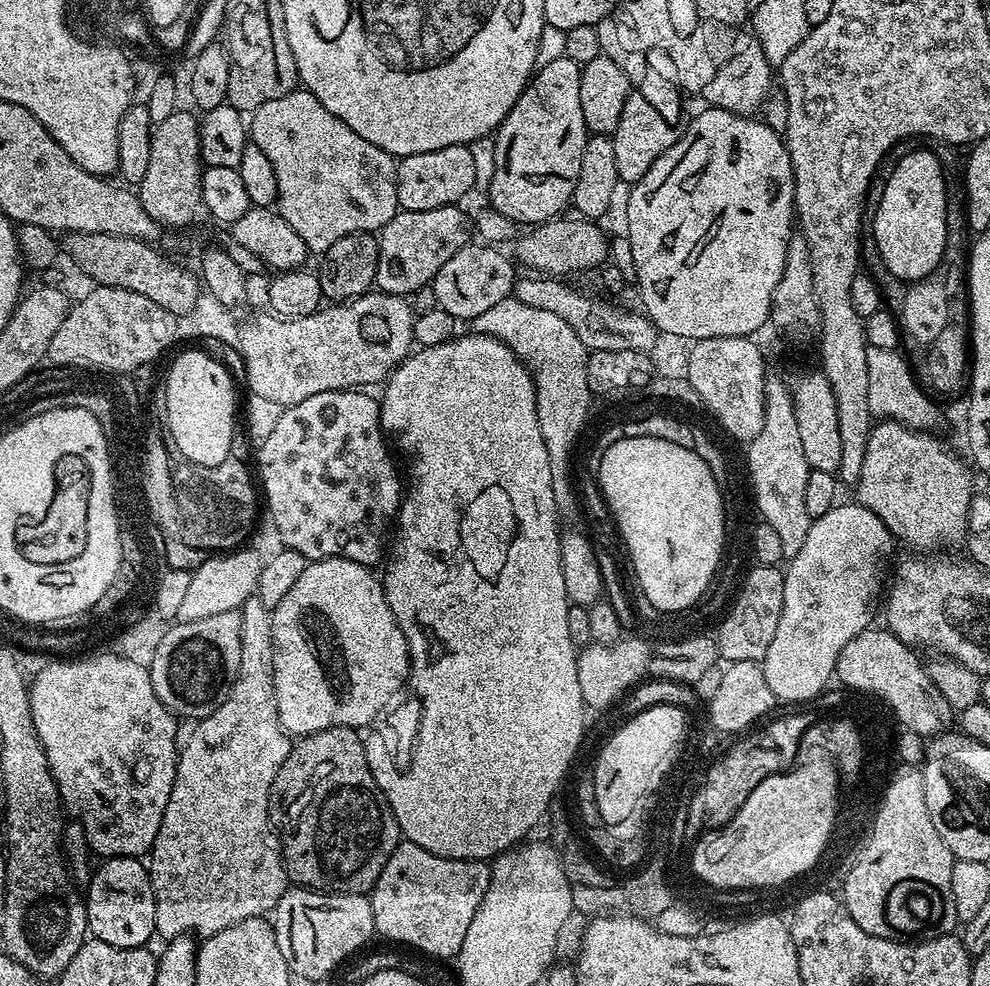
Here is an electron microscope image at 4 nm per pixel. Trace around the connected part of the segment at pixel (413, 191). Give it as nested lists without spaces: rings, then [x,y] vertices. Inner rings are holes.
[[[467,144],[442,146],[442,150],[426,150],[426,154],[410,154],[399,157],[396,165],[396,189],[400,208],[406,212],[414,210],[438,210],[442,206],[459,205],[460,199],[476,184],[476,156]]]

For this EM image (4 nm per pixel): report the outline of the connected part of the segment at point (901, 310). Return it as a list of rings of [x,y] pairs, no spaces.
[[[915,139],[899,140],[882,162],[878,162],[862,206],[860,254],[867,275],[878,281],[887,307],[900,323],[902,348],[917,381],[937,397],[956,396],[965,391],[970,380],[970,297],[966,291],[966,274],[960,271],[960,212],[952,208],[952,244],[946,244],[948,264],[943,264],[944,272],[932,273],[927,280],[903,282],[896,276],[887,275],[882,254],[878,254],[878,246],[872,240],[874,214],[878,202],[882,202],[882,190],[900,157],[916,151],[917,147]]]

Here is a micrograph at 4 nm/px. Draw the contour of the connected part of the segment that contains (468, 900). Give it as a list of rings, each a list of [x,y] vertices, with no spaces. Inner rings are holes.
[[[401,839],[370,893],[376,932],[432,958],[455,957],[490,881],[492,870],[483,860],[442,858]]]

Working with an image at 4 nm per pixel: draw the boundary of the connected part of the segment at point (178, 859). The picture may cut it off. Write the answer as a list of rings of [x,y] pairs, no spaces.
[[[255,598],[247,600],[239,613],[242,658],[238,658],[236,681],[228,697],[209,716],[195,721],[196,729],[179,749],[170,802],[166,802],[166,814],[162,814],[162,826],[158,826],[158,838],[154,838],[146,864],[156,899],[155,935],[164,936],[165,941],[189,934],[196,938],[213,936],[246,918],[267,917],[290,887],[280,838],[268,819],[270,786],[274,786],[274,778],[293,746],[278,718],[272,613]]]

